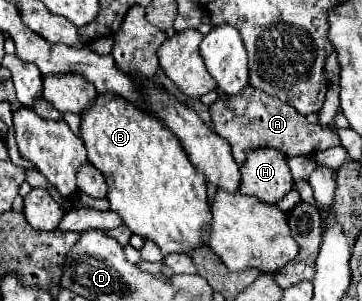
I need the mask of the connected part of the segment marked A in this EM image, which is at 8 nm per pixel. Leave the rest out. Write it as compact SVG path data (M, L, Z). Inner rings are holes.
M253 86L243 88L239 94L219 96L209 106L209 112L211 112L211 120L213 120L213 130L229 142L237 164L245 162L245 154L249 150L261 148L261 146L277 148L285 156L297 156L297 154L307 156L317 150L327 150L327 148L339 146L339 136L333 130L307 122L305 116L299 116L295 112L295 108L291 108L289 104L285 104L281 100L275 100L275 96L267 96L265 92L255 90Z

